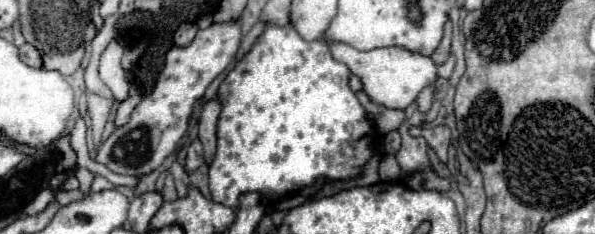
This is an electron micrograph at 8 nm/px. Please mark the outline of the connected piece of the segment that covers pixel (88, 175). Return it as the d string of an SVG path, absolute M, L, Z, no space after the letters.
M77 166L74 176L79 180L79 189L84 194L89 193L94 175L89 170Z

